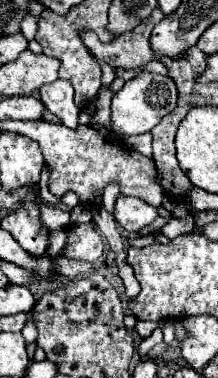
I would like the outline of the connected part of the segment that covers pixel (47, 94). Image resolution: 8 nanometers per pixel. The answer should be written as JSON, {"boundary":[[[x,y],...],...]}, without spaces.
{"boundary":[[[56,79],[40,87],[40,101],[48,111],[58,115],[66,127],[78,125],[78,107],[74,105],[74,87],[66,79]]]}

